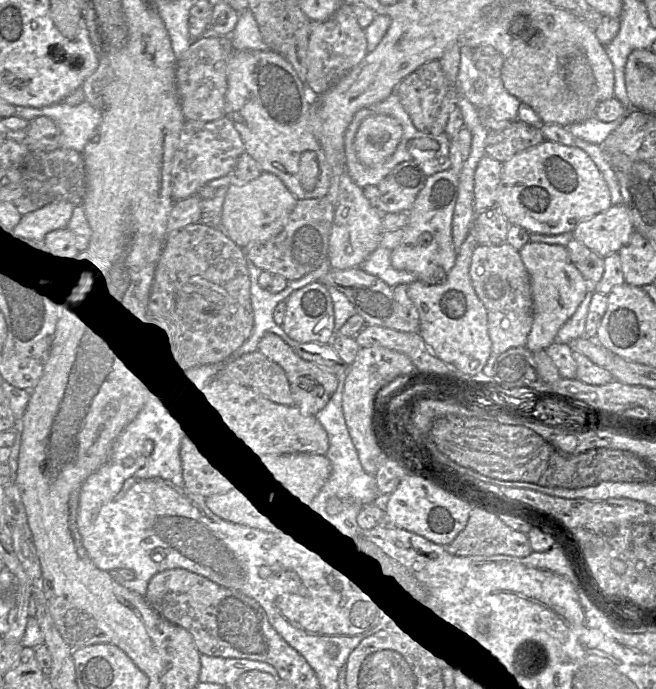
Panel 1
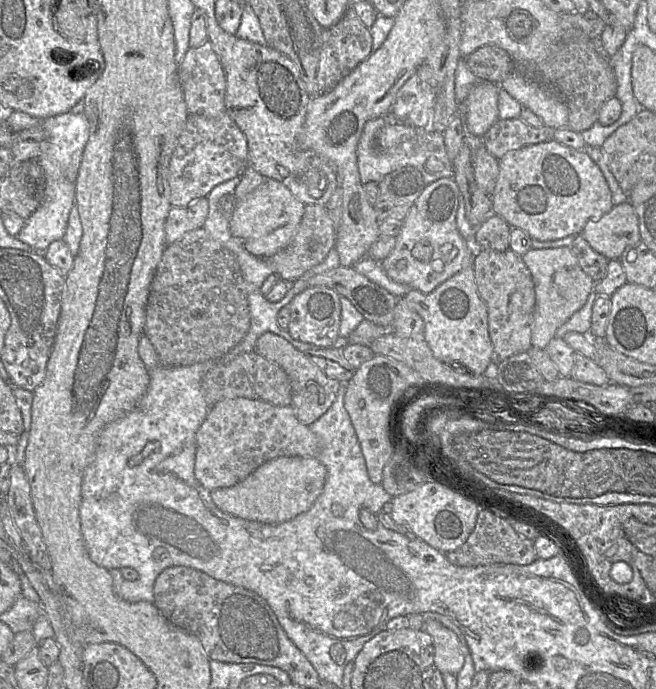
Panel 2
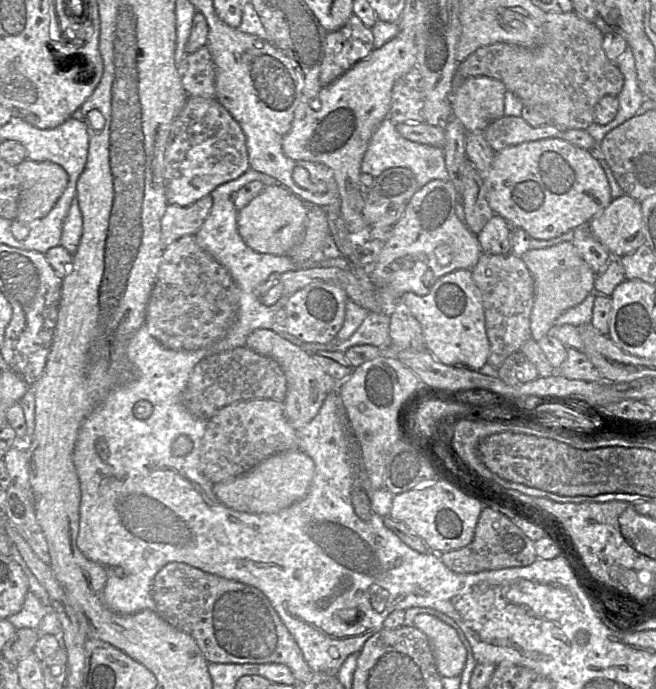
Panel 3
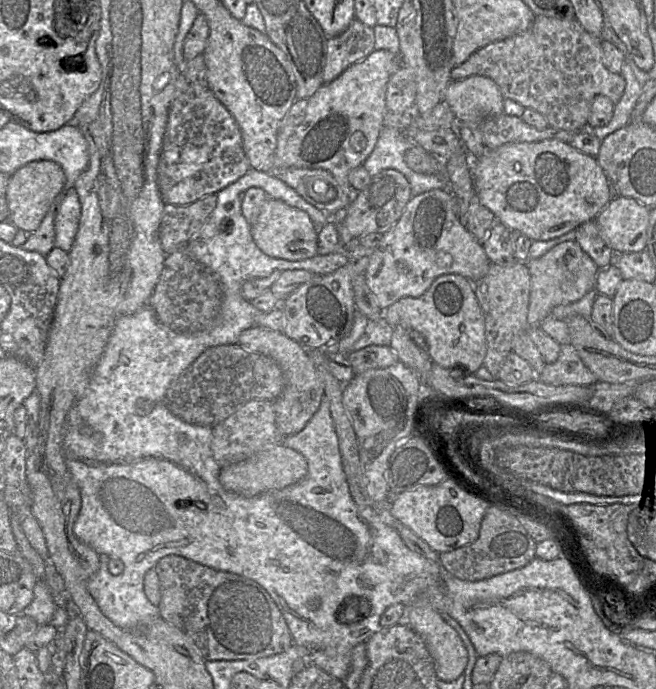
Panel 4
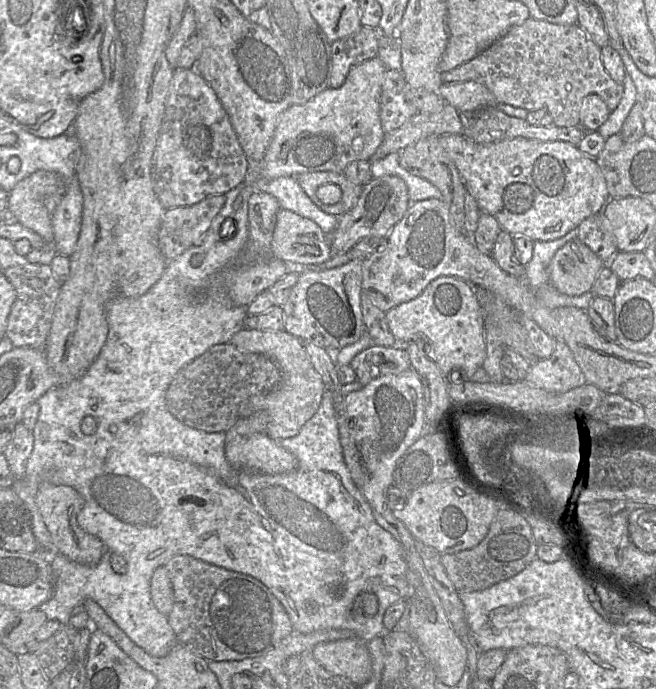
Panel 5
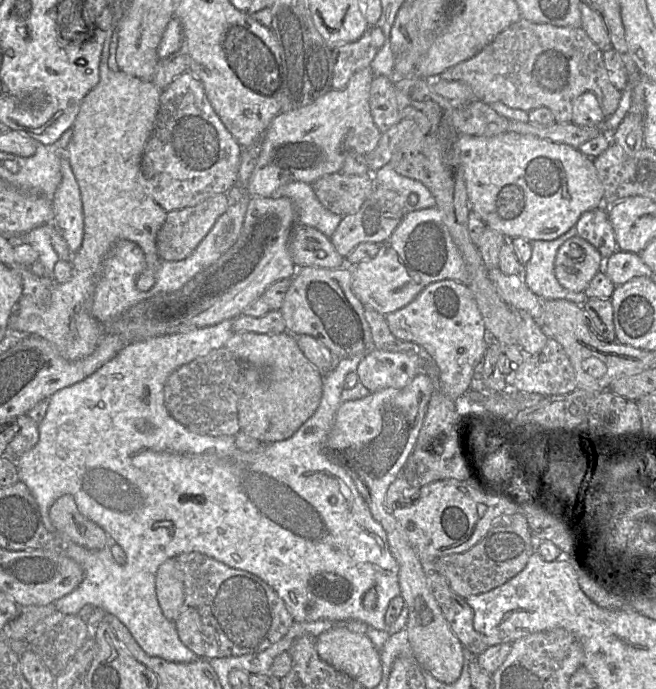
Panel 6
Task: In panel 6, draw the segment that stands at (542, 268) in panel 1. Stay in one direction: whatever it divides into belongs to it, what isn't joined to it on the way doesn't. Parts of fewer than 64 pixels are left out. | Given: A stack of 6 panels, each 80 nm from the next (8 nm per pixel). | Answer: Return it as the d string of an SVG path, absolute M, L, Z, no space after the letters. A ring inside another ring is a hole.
M576 235L559 248L554 273L565 289L584 292L593 277L603 270L604 262L605 258L591 243Z

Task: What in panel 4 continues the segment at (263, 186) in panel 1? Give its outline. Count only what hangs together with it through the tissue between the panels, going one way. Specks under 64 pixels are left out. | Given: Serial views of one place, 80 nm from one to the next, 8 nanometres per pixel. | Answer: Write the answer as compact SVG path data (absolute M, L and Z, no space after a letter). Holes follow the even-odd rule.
M267 197L261 207L256 222L251 225L251 235L257 247L271 257L299 261L318 255L318 227L314 225L306 212L289 206L278 199Z

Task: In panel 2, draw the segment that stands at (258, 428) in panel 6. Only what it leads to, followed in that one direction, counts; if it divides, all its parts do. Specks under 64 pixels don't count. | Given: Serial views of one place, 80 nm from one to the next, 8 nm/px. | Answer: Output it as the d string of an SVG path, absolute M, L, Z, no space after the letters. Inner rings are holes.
M265 332L258 338L255 351L267 360L279 365L288 375L292 391L291 406L301 423L310 426L326 413L340 388L340 382L337 379L329 377L305 354L297 350L283 337L272 332Z

